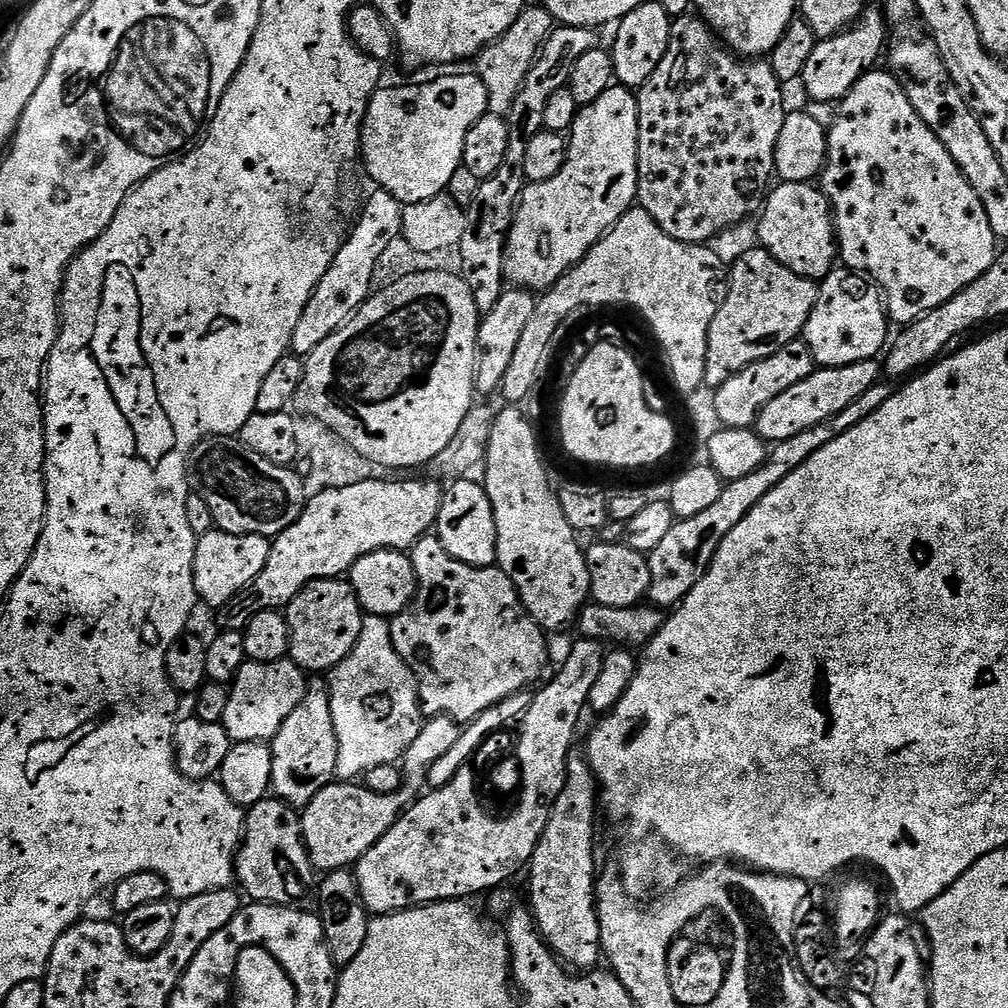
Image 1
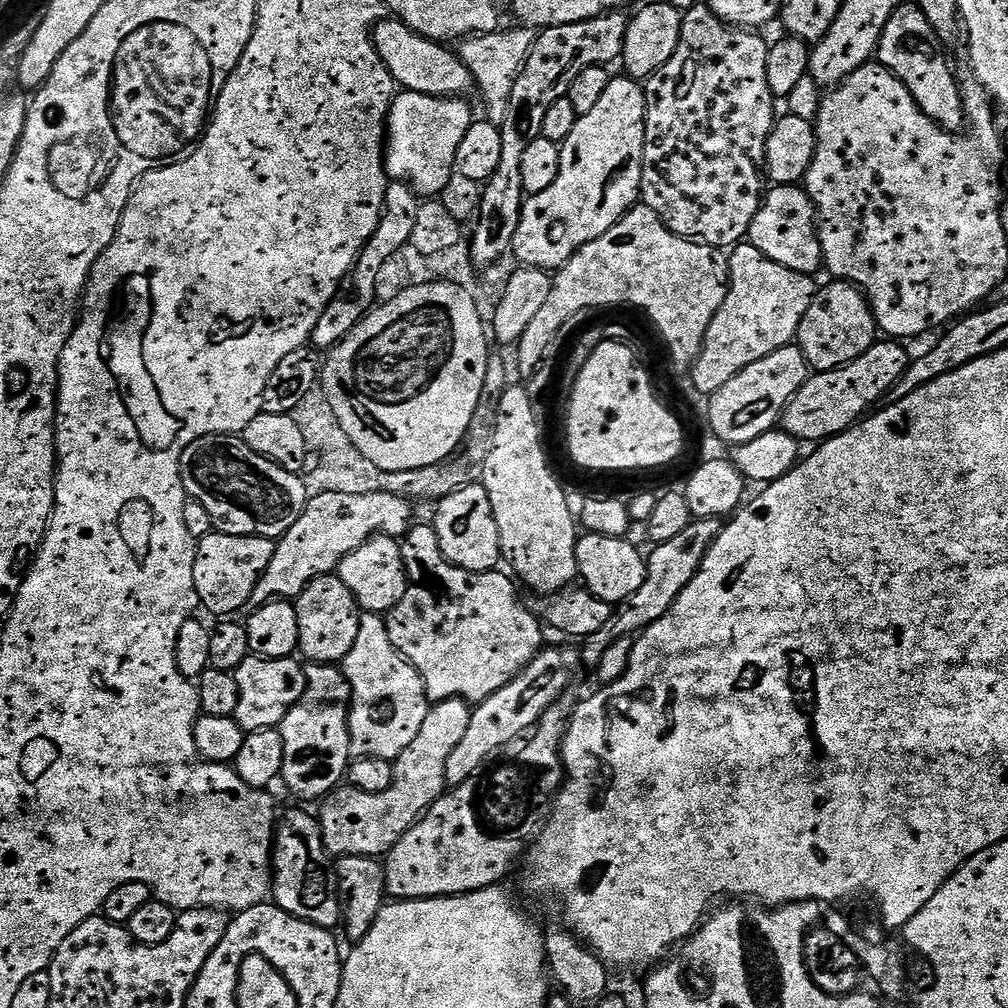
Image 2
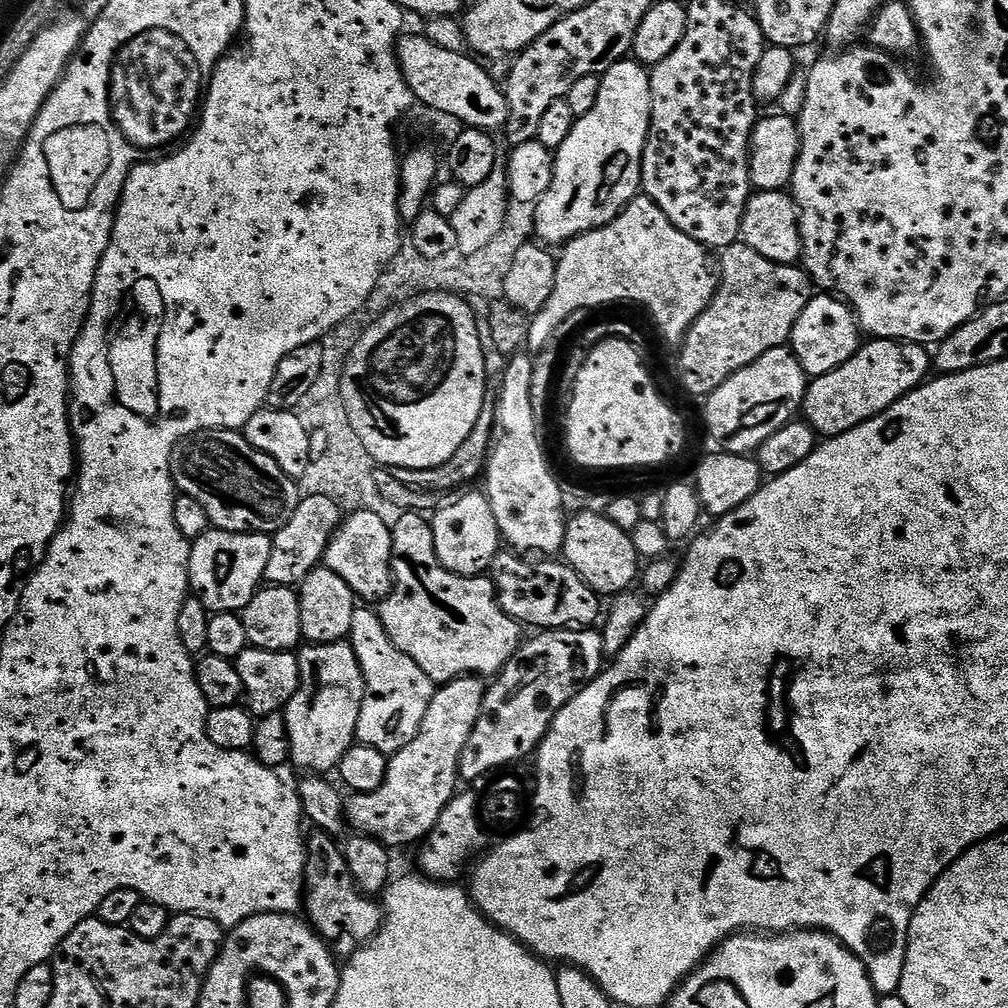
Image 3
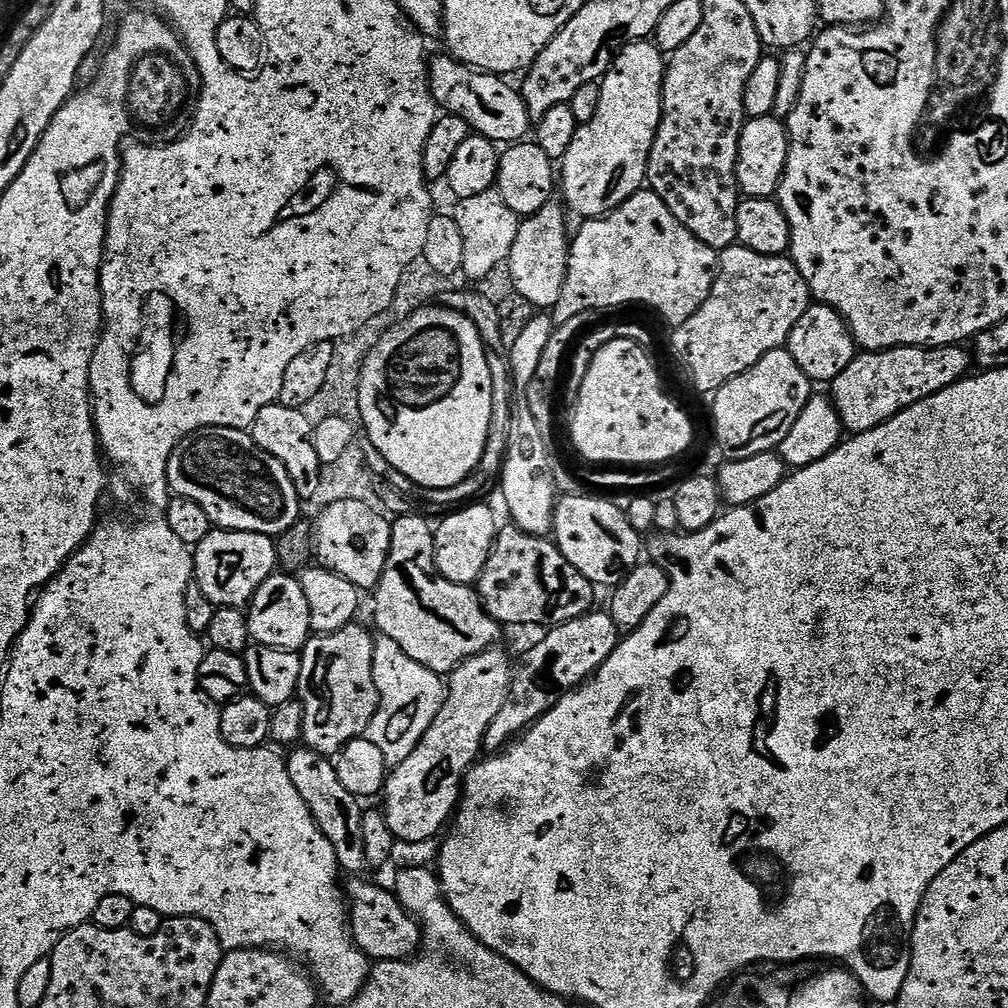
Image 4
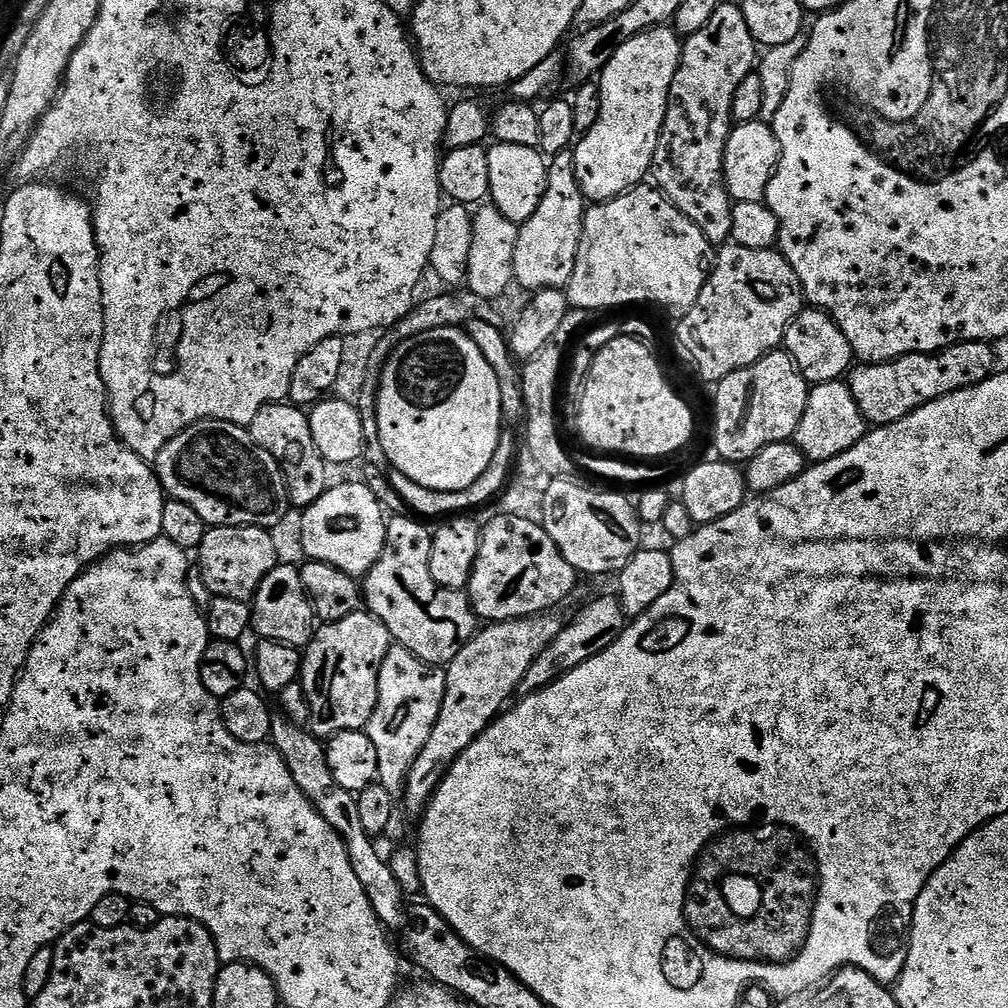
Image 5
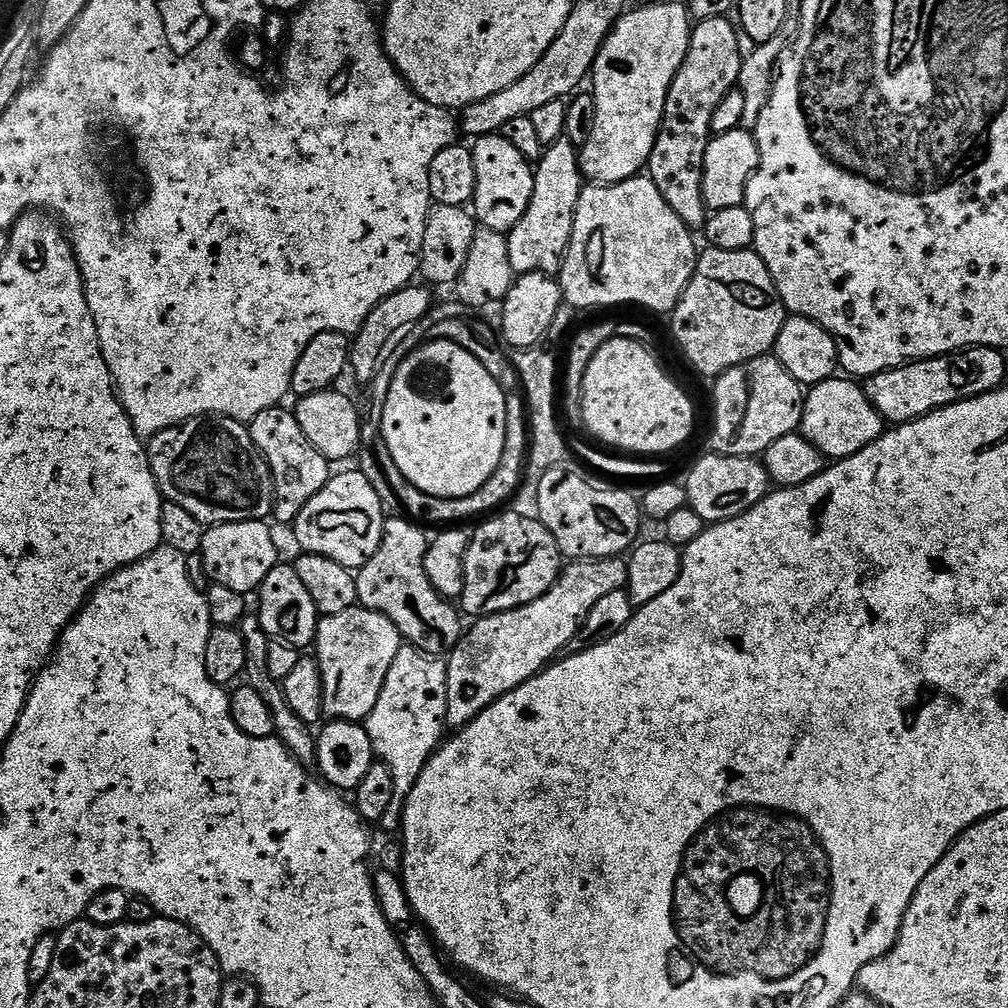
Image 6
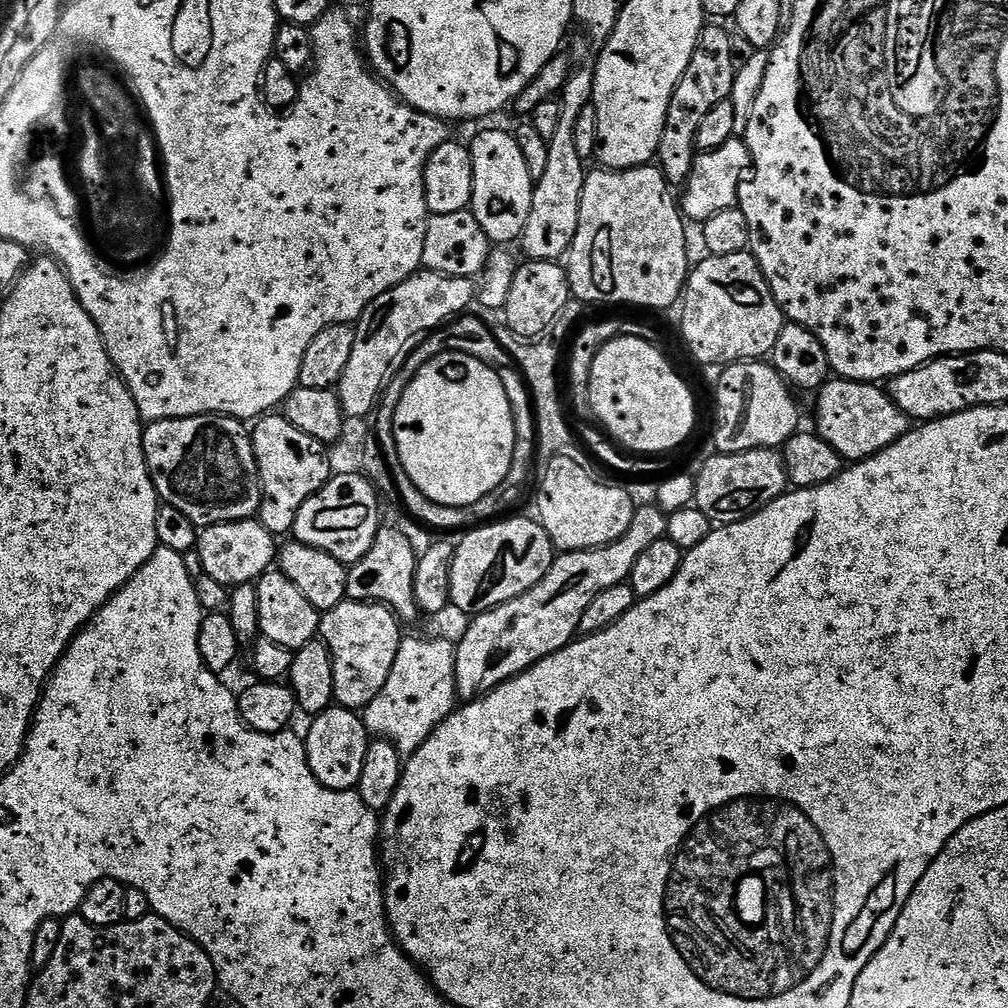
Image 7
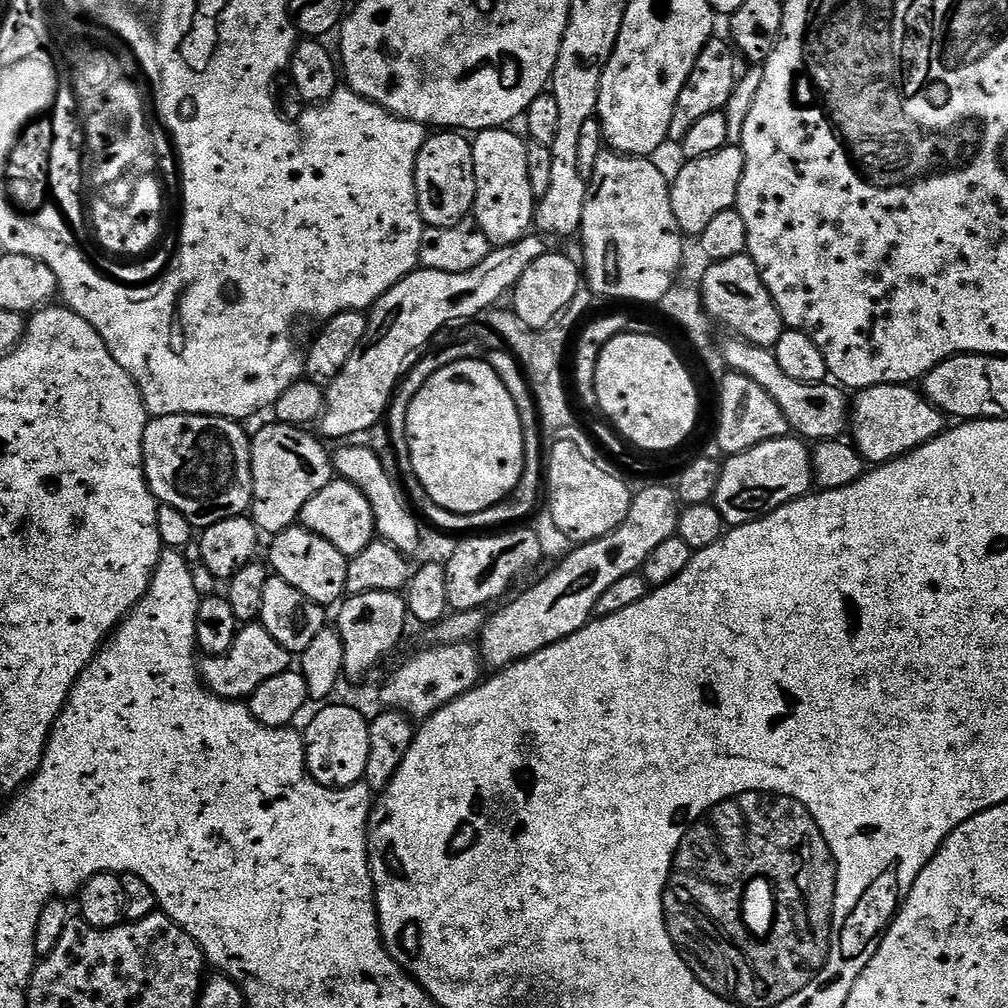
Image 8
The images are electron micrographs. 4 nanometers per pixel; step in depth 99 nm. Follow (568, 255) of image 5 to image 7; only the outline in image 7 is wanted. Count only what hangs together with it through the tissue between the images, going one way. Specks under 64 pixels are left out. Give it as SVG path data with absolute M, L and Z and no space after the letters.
M573 67L570 78L559 97L562 118L558 122L558 130L554 133L554 138L547 140L546 171L542 173L540 180L535 181L530 218L526 218L524 232L518 241L519 247L524 247L525 257L528 260L563 261L574 242L586 175L586 162L574 146L574 122L578 114L582 114L585 106L592 103L595 77L595 71L591 67Z

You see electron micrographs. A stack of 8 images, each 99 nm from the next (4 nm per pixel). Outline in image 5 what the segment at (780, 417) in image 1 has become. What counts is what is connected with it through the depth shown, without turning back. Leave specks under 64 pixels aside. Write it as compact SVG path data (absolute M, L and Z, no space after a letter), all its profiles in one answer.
M966 340L951 344L940 352L915 352L909 356L899 356L896 360L887 360L884 364L860 362L847 373L846 383L854 402L858 404L858 410L869 425L893 424L926 402L934 402L954 390L980 384L993 375L997 365L992 348L993 345L988 342Z

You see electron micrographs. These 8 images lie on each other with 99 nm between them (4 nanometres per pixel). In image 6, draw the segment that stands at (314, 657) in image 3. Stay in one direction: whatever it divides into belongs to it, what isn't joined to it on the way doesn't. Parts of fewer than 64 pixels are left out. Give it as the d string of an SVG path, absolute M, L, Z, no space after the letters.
M357 606L342 610L342 614L320 616L314 655L322 674L325 717L328 720L367 721L401 647L398 626L394 626L394 622L380 612Z

